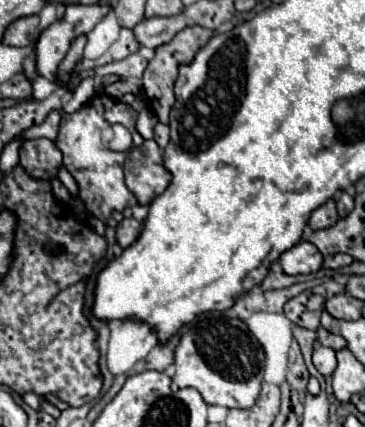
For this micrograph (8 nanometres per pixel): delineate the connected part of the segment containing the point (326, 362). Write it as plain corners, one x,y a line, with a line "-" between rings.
315,343
315,347
313,347
313,365
315,365
315,369
317,369
323,377
331,375
331,373
335,371
335,365
337,365
337,361
335,361
335,351

